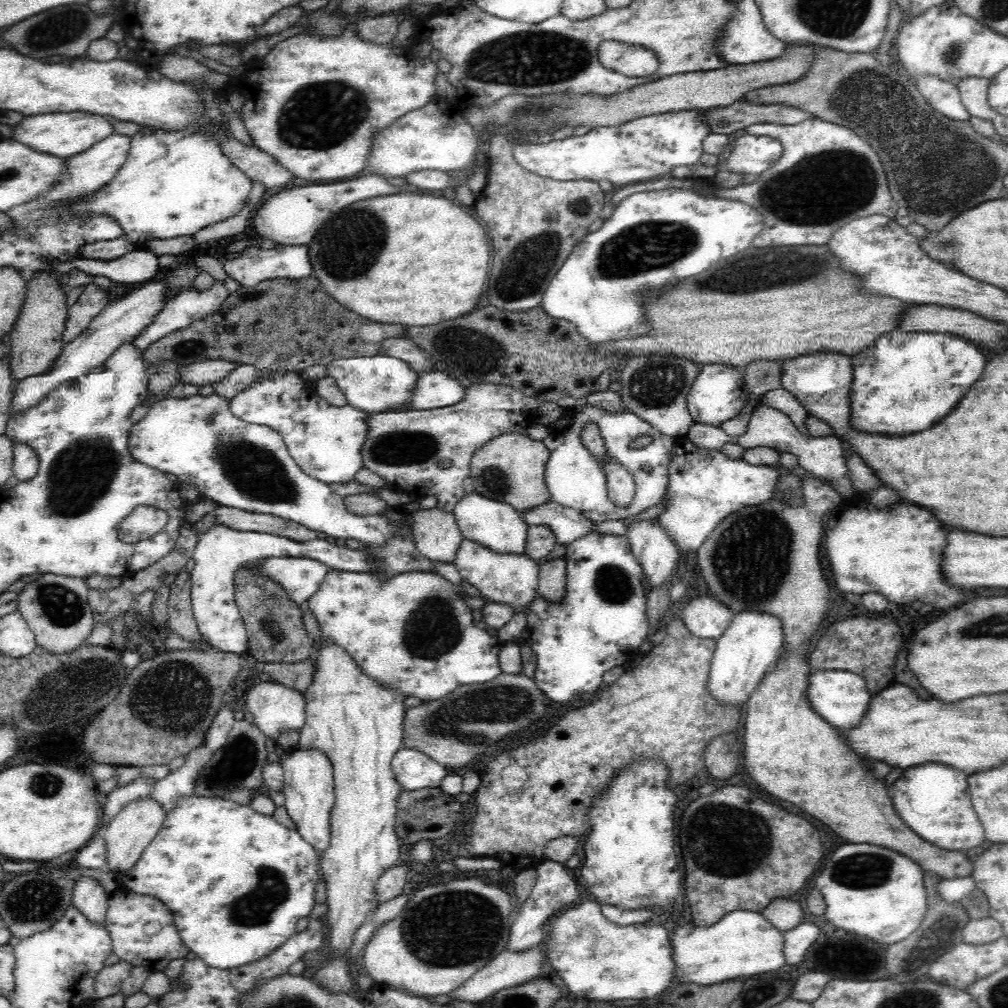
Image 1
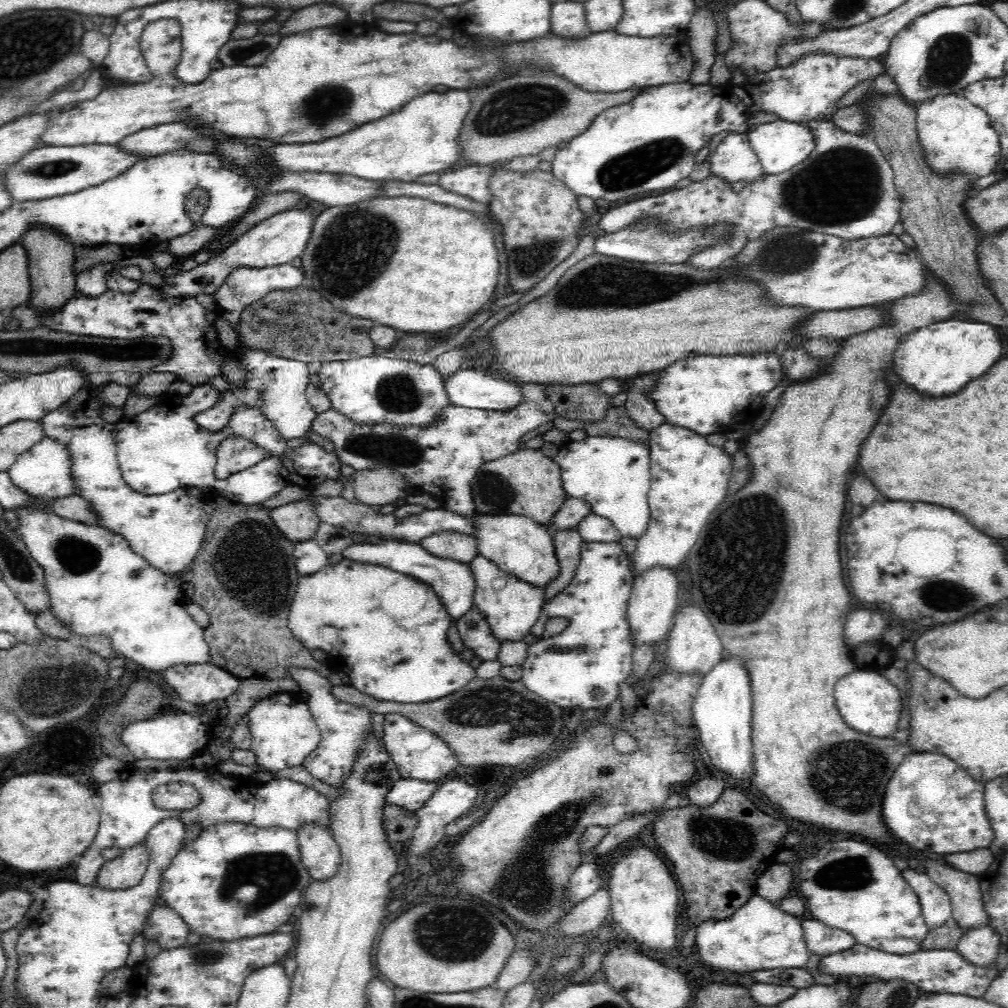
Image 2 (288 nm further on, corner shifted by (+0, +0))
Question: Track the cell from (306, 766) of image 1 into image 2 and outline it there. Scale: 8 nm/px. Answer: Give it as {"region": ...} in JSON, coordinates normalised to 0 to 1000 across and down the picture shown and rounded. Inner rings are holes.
{"region":[[[298,819],[294,823],[300,855],[310,875],[325,875],[339,857],[339,843],[323,819]]]}

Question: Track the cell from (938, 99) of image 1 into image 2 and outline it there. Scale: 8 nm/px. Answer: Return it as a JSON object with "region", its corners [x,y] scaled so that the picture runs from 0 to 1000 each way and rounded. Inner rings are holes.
{"region":[[[933,93],[917,99],[909,107],[909,127],[919,163],[925,165],[927,173],[958,173],[974,177],[984,173],[992,161],[994,145],[980,111],[966,105],[954,93]]]}

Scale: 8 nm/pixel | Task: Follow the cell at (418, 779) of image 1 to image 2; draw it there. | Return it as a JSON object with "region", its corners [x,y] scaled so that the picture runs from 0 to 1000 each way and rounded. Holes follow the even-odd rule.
{"region":[[[383,708],[381,716],[381,738],[383,748],[389,754],[389,758],[395,762],[399,772],[409,772],[415,776],[440,776],[444,768],[448,768],[454,762],[452,748],[446,744],[444,738],[440,738],[437,732],[433,732],[427,724],[409,718],[405,712],[397,708]]]}

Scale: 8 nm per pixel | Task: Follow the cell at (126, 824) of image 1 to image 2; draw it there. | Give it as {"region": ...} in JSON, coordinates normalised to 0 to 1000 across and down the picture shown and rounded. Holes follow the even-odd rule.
{"region":[[[141,833],[139,837],[123,841],[117,851],[105,855],[95,869],[95,879],[99,883],[111,883],[111,885],[129,883],[141,875],[147,857],[149,849],[145,843],[145,833]]]}

